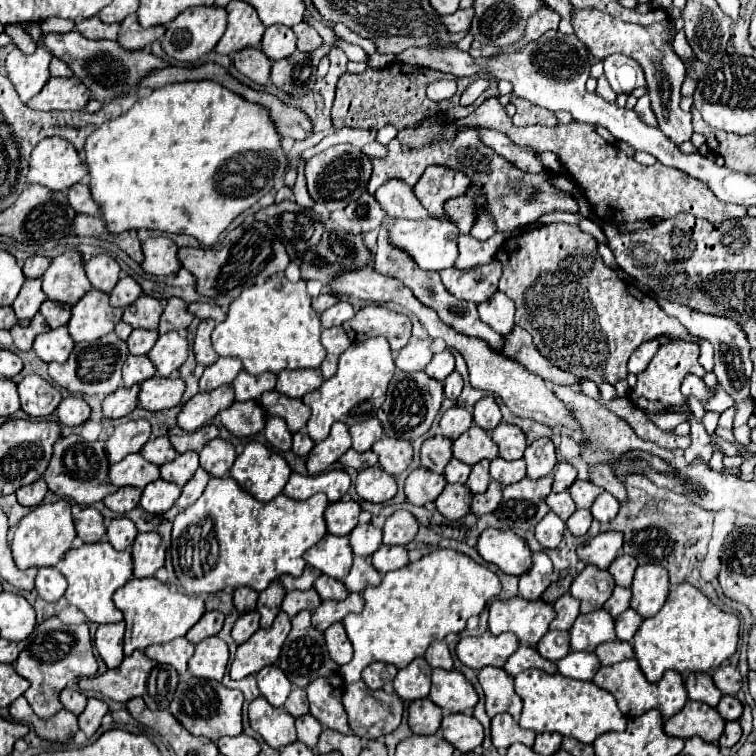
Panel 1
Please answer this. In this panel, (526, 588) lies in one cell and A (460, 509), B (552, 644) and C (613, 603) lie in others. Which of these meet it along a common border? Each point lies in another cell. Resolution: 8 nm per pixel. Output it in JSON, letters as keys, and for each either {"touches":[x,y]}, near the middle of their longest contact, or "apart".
{"A":"apart","B":"apart","C":"apart"}

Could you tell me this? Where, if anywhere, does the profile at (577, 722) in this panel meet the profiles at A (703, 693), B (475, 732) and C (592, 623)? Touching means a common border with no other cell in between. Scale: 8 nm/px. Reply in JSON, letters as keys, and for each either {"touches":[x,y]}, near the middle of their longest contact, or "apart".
{"A":"apart","B":"apart","C":"apart"}

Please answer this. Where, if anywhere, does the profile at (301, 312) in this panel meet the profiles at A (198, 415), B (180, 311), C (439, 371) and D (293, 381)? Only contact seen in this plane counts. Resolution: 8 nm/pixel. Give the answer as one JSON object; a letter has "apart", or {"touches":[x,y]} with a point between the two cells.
{"A":"apart","B":"apart","C":"apart","D":{"touches":[298,368]}}

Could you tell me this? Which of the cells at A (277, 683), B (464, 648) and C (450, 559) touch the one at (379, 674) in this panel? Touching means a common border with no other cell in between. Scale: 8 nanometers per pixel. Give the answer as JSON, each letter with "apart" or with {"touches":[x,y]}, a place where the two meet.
{"A":"apart","B":"apart","C":{"touches":[375,662]}}

